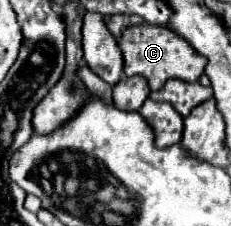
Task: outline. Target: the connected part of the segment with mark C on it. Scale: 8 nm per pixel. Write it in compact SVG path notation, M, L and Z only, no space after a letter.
M144 23L144 25L128 27L128 29L124 29L122 37L118 39L118 45L124 55L124 73L128 77L142 75L148 81L150 91L160 89L172 77L182 79L182 81L198 81L206 67L206 57L196 53L186 39L182 39L176 31L172 31L170 27L164 27L164 25L146 25Z

